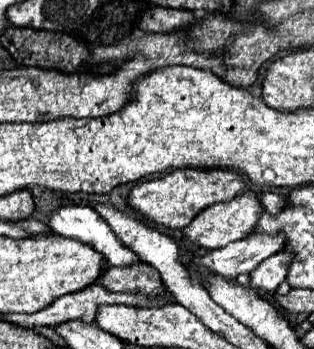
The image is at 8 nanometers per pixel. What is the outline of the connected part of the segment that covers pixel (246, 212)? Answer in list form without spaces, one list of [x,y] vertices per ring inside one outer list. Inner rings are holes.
[[[242,193],[236,199],[232,199],[230,203],[216,203],[212,207],[206,207],[204,211],[200,211],[192,223],[188,227],[184,227],[184,237],[194,243],[196,247],[202,249],[220,249],[232,241],[244,239],[252,233],[254,225],[256,225],[256,217],[262,213],[262,207],[258,203],[258,197],[254,193]]]

